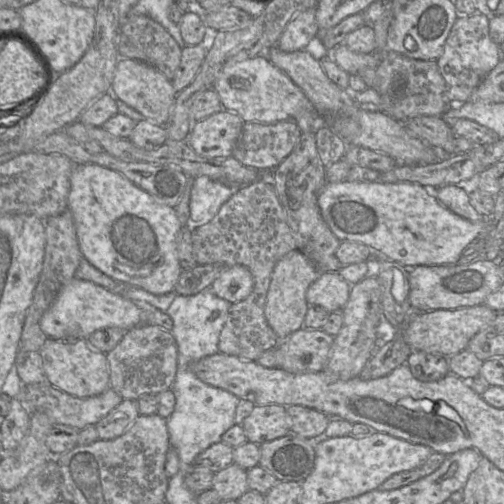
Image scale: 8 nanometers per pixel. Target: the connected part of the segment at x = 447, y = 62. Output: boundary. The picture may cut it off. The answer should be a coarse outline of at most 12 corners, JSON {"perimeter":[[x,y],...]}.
{"perimeter":[[481,13],[459,16],[436,63],[450,104],[502,59]]}

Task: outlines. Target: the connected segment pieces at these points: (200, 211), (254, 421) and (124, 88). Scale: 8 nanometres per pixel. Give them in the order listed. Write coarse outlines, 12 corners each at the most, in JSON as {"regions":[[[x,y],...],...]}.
{"regions":[[[205,175],[193,179],[190,223],[217,214],[235,188]],[[254,406],[241,426],[258,445],[291,432],[286,407]],[[119,58],[111,93],[165,125],[178,92],[156,67]]]}

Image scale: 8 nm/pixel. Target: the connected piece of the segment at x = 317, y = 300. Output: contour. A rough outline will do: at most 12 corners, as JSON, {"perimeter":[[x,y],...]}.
{"perimeter":[[320,272],[306,291],[309,305],[329,312],[346,305],[351,284]]}

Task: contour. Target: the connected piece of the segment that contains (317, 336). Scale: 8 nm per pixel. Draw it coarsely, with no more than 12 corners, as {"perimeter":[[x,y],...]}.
{"perimeter":[[302,327],[274,348],[277,367],[323,371],[334,337]]}

